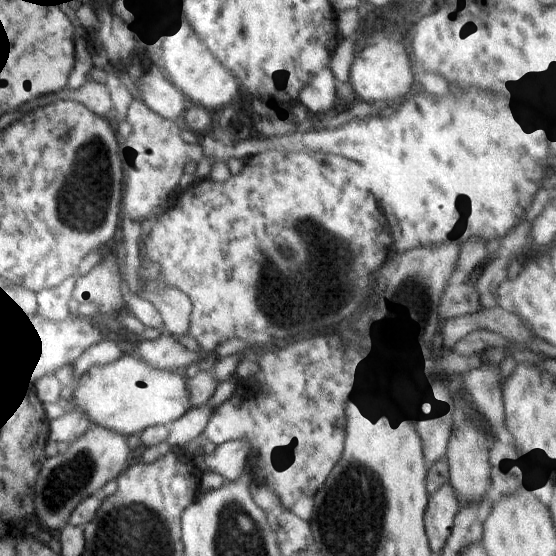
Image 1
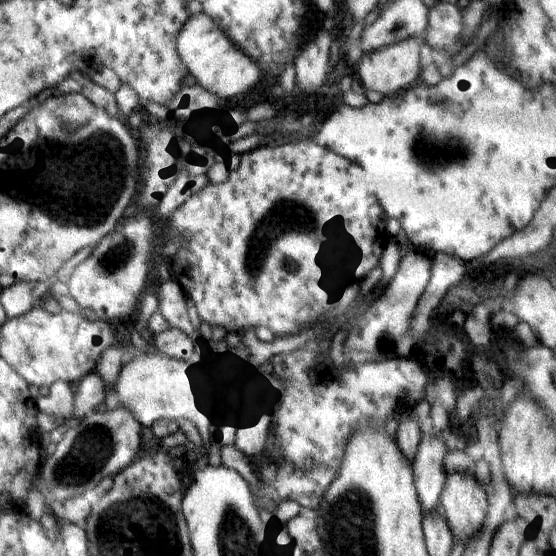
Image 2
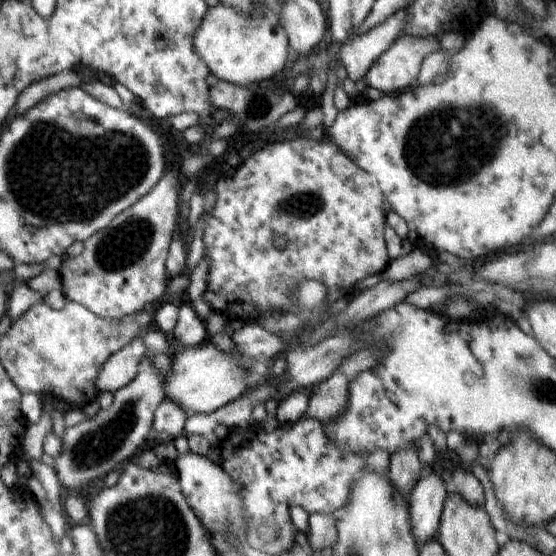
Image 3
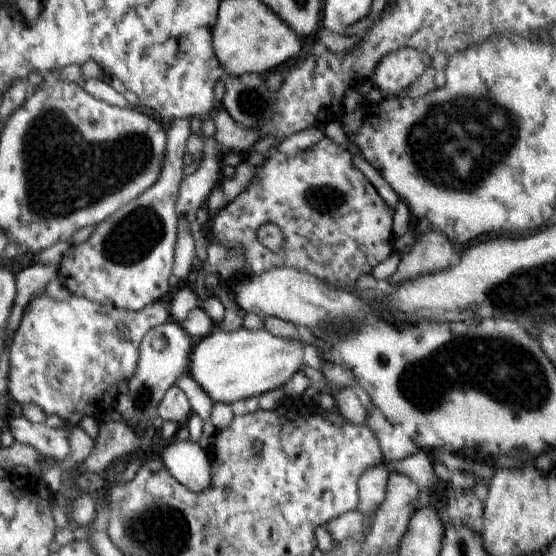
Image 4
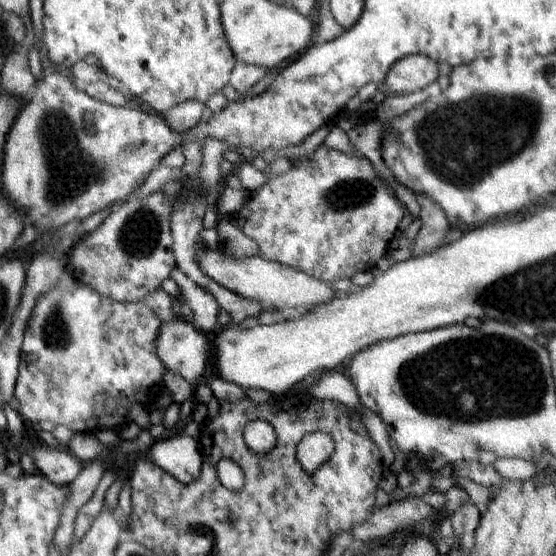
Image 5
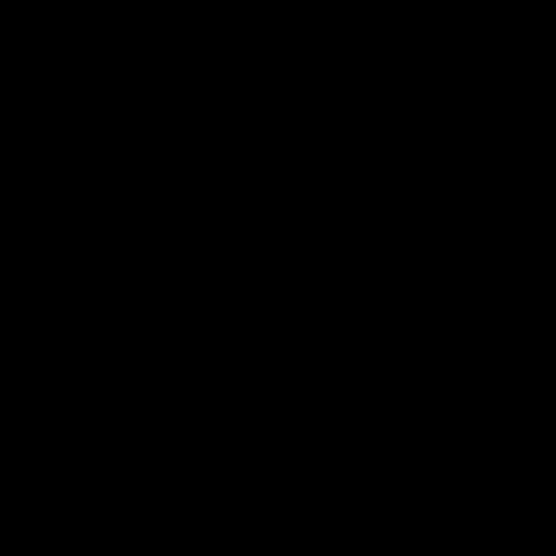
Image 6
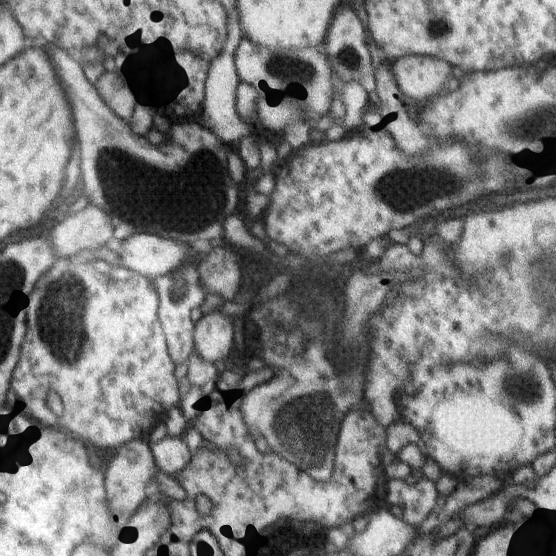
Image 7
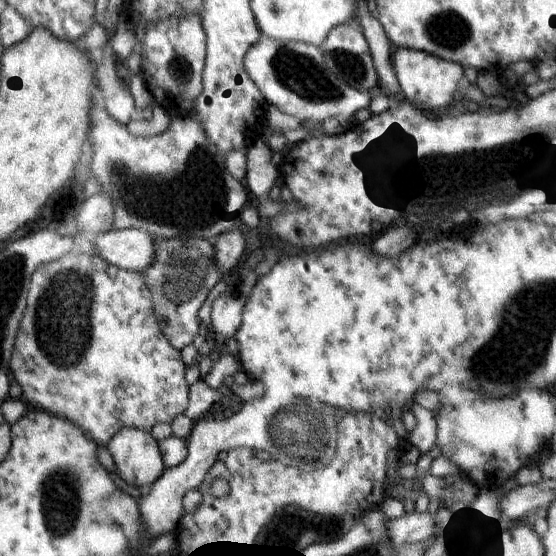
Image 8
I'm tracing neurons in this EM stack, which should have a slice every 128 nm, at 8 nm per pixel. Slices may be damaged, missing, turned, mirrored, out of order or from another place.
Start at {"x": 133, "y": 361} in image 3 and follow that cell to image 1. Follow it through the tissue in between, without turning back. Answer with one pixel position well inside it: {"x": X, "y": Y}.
{"x": 67, "y": 428}

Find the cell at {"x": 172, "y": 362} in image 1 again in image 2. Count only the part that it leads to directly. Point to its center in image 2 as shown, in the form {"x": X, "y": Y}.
{"x": 173, "y": 343}

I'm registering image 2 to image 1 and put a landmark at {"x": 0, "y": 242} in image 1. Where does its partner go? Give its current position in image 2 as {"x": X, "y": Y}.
{"x": 0, "y": 242}

